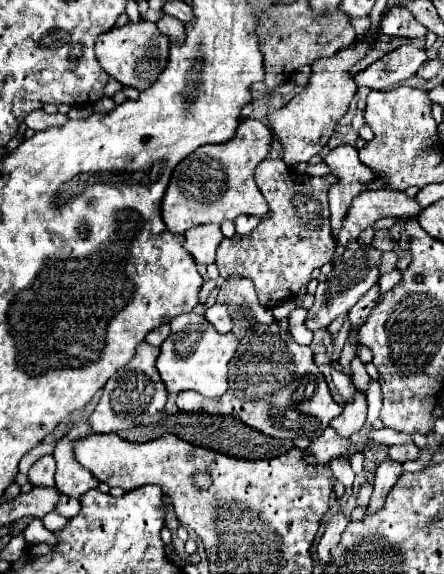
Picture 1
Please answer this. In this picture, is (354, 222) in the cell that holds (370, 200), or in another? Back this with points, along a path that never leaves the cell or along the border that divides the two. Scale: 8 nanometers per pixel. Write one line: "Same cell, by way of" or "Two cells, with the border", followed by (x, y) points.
Same cell, by way of (361, 211)

